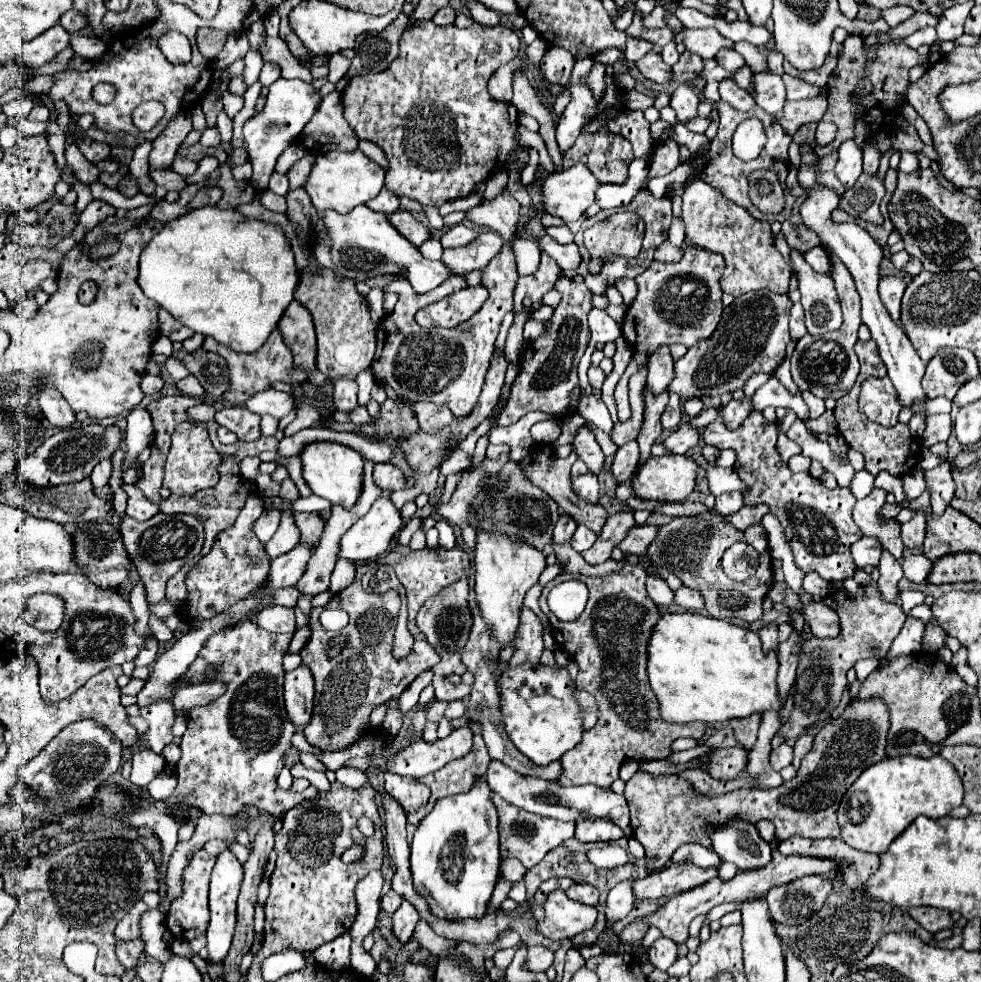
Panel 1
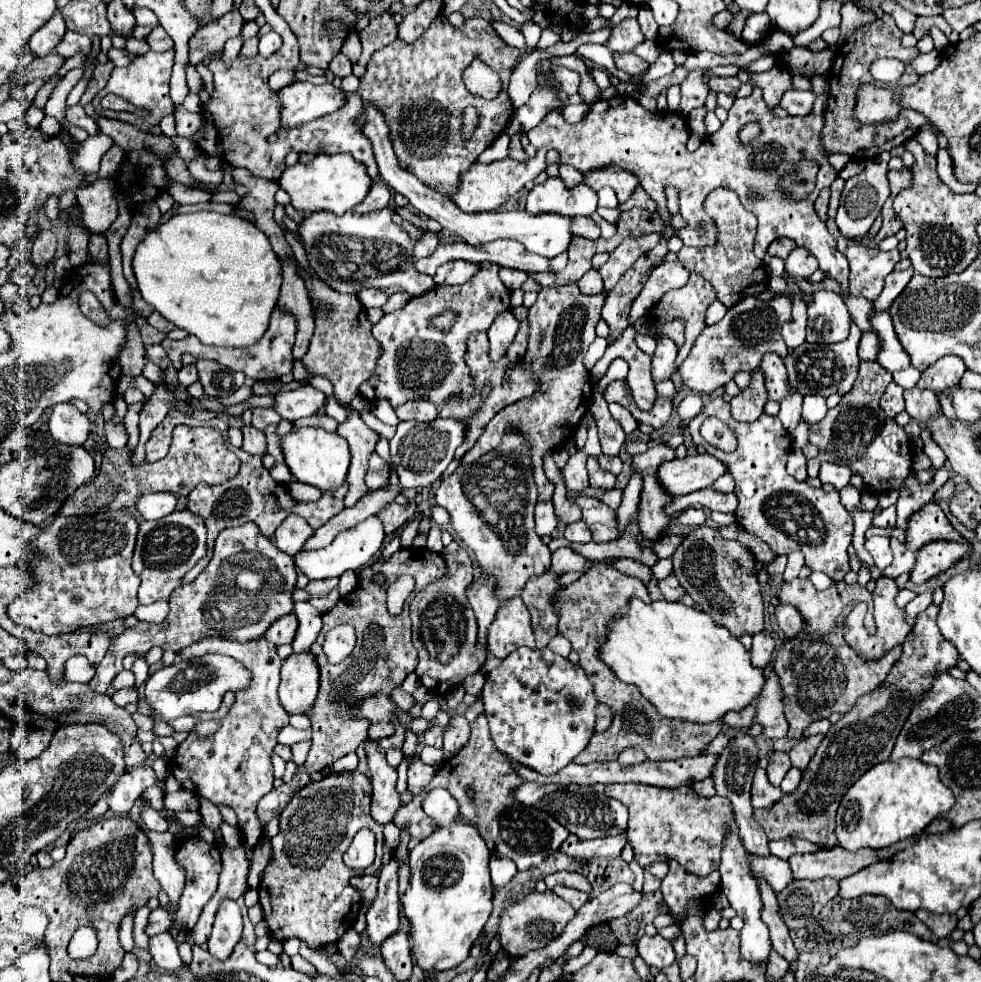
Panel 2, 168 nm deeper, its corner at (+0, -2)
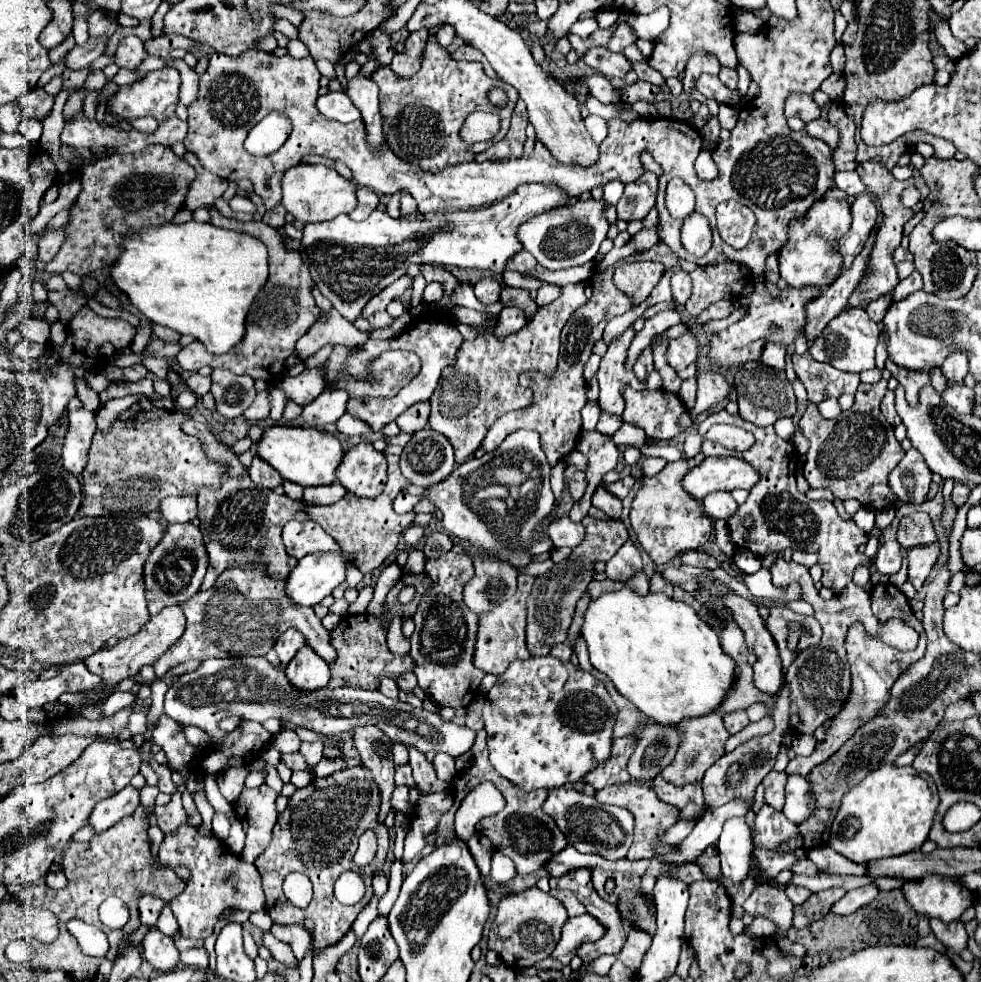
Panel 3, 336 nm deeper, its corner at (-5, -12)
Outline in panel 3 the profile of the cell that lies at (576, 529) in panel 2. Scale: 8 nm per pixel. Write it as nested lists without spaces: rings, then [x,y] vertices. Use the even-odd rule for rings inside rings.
[[[570,518],[554,520],[554,522],[548,526],[548,534],[550,534],[550,540],[554,542],[556,548],[562,548],[562,546],[576,548],[576,546],[580,546],[580,544],[584,542],[584,538],[586,538],[584,526],[572,522]]]

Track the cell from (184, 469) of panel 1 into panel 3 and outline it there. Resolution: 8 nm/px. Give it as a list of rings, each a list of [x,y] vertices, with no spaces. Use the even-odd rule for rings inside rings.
[[[140,400],[114,422],[108,434],[98,432],[80,477],[84,500],[80,516],[150,516],[166,496],[196,496],[202,486],[220,488],[228,466],[206,458],[202,442],[180,430],[186,414],[168,412]]]

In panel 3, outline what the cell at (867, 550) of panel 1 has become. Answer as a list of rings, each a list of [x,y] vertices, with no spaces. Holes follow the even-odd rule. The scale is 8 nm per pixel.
[[[888,540],[880,546],[876,554],[876,568],[880,574],[896,574],[900,570],[902,554],[900,554],[900,544],[896,540]]]

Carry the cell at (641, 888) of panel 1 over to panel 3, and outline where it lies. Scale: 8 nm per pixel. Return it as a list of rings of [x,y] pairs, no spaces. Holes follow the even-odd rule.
[[[582,914],[578,918],[570,918],[562,928],[562,938],[552,952],[552,958],[560,964],[570,964],[572,952],[576,952],[584,942],[596,942],[606,934],[606,928],[590,914]]]

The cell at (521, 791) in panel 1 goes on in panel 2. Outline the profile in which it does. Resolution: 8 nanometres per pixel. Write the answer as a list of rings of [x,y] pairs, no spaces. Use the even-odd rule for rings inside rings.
[[[525,782],[515,790],[515,798],[527,806],[535,806],[551,814],[561,826],[569,830],[569,834],[575,834],[581,840],[617,836],[627,830],[627,808],[623,802],[607,798],[605,794],[597,794],[591,786],[539,786],[535,782]]]

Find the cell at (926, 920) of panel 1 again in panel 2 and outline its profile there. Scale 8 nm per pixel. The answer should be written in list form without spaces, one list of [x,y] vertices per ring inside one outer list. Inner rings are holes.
[[[917,910],[917,918],[931,928],[931,932],[937,938],[947,938],[957,928],[957,916],[955,914],[933,914],[927,910]]]

